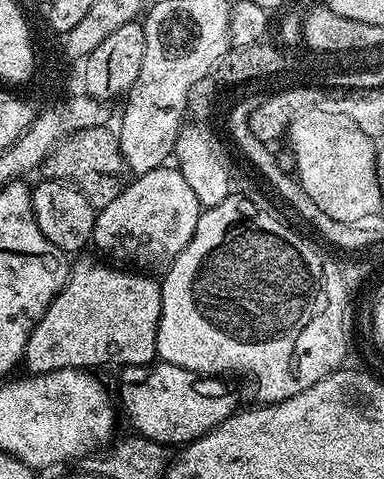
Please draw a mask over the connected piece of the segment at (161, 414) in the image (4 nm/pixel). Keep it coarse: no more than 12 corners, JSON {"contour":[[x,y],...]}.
{"contour":[[156,363],[120,390],[138,435],[186,446],[237,411]]}

